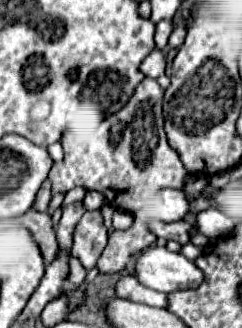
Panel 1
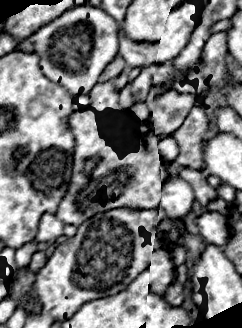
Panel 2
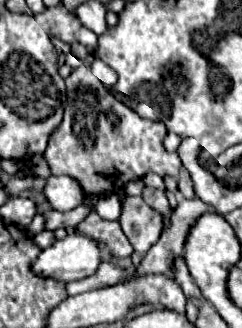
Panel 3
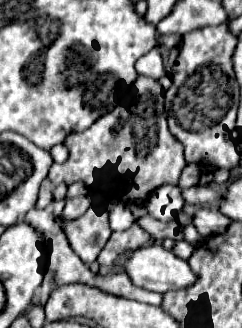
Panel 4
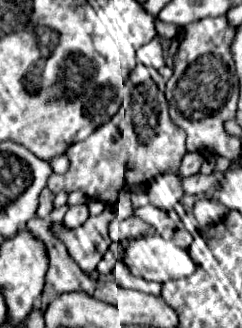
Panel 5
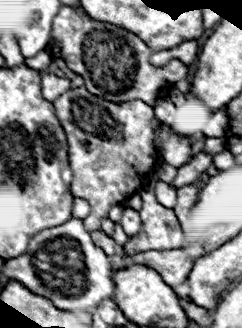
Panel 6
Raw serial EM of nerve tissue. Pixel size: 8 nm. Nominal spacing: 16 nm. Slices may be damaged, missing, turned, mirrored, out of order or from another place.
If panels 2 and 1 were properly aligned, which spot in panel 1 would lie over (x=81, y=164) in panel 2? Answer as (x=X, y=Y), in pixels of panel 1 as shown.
(x=112, y=123)

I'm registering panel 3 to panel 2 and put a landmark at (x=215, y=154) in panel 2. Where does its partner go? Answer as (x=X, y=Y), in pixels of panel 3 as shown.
(x=81, y=248)

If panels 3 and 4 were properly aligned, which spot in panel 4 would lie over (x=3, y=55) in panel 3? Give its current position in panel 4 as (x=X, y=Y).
(x=226, y=66)

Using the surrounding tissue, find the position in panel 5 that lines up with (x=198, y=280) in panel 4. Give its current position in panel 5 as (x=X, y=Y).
(x=199, y=270)

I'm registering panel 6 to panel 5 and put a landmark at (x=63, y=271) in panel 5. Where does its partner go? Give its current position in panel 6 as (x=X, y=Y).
(x=171, y=265)

